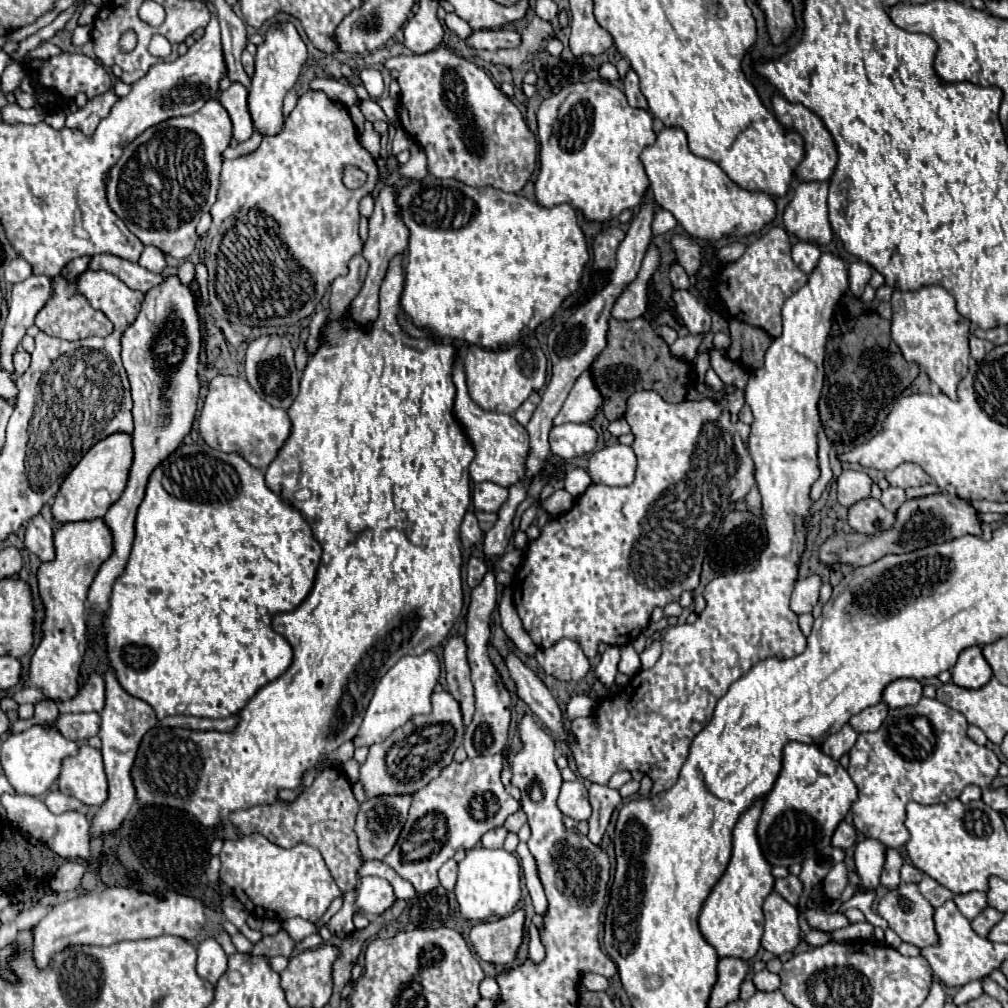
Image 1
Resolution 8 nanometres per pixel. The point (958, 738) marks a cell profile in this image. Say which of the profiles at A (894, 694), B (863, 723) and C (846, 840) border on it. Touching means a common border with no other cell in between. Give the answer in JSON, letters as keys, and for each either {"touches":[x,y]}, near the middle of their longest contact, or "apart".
{"A":{"touches":[906,706]},"B":{"touches":[879,726]},"C":{"touches":[855,829]}}

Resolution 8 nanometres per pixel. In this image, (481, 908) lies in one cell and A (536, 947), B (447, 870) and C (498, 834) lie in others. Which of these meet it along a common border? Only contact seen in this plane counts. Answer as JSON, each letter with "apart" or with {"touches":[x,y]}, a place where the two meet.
{"A":"apart","B":{"touches":[456,876]},"C":{"touches":[489,848]}}

